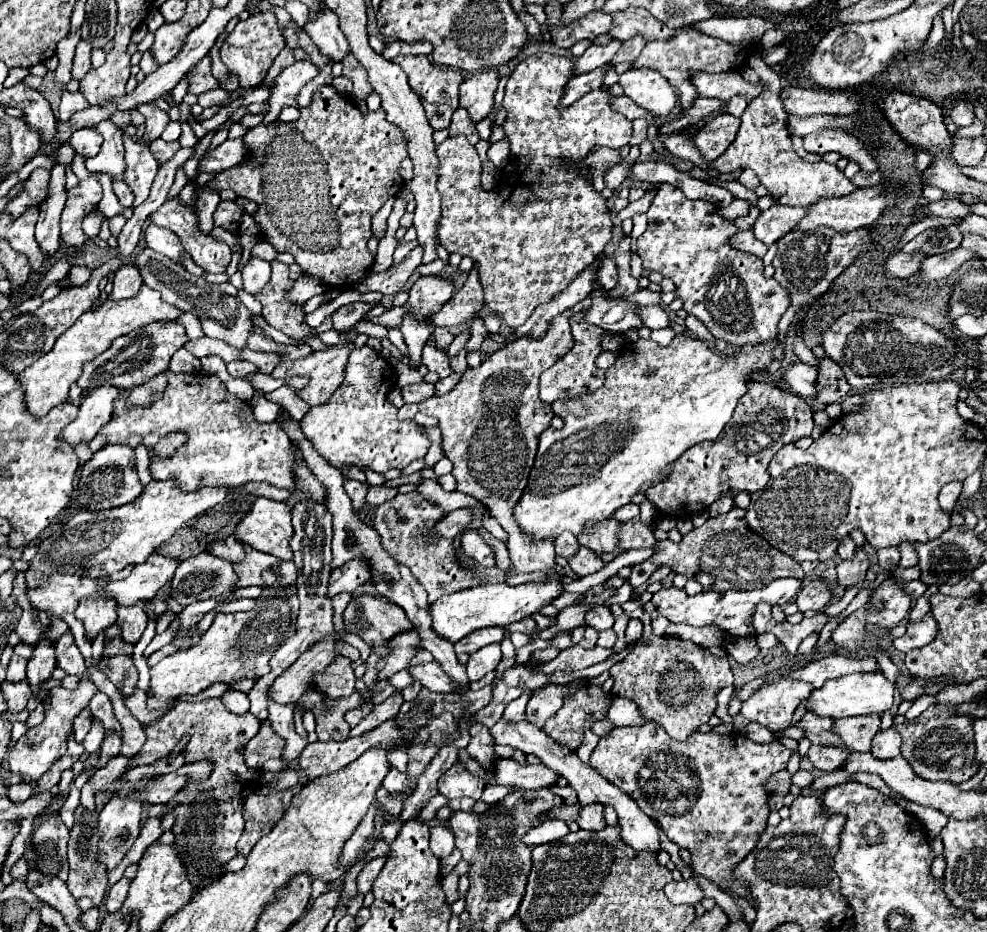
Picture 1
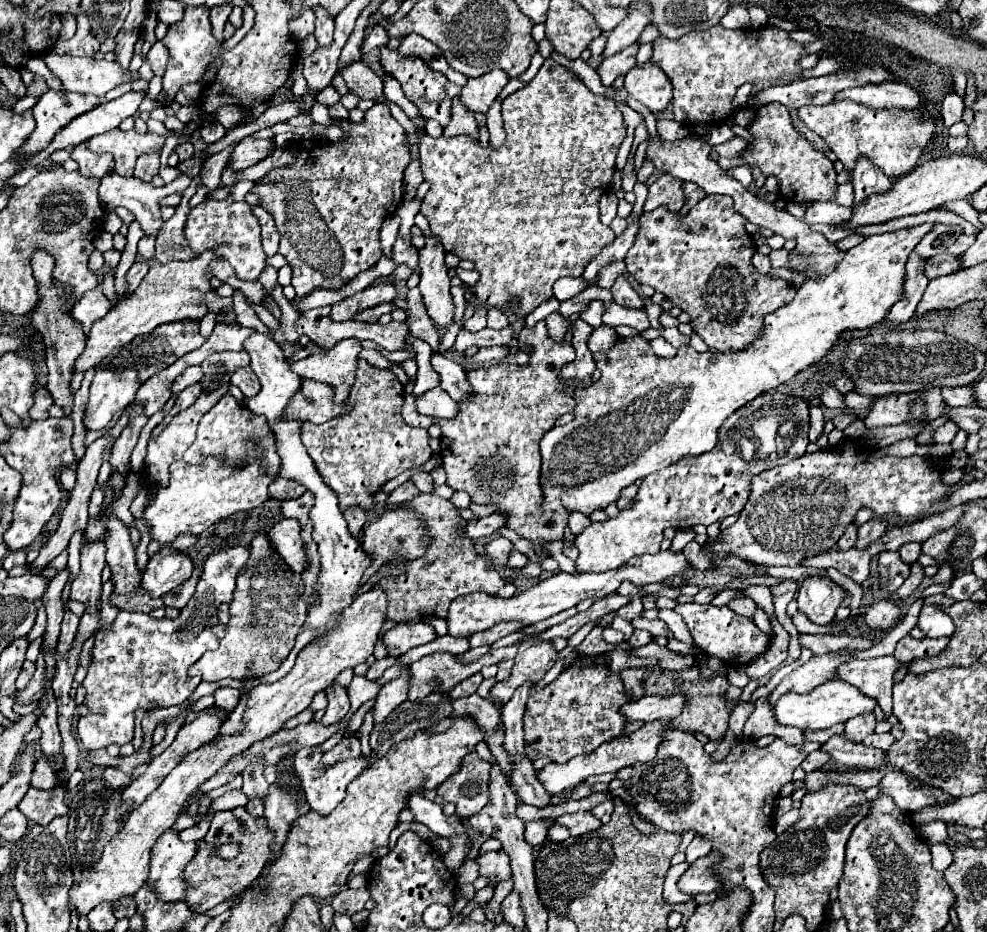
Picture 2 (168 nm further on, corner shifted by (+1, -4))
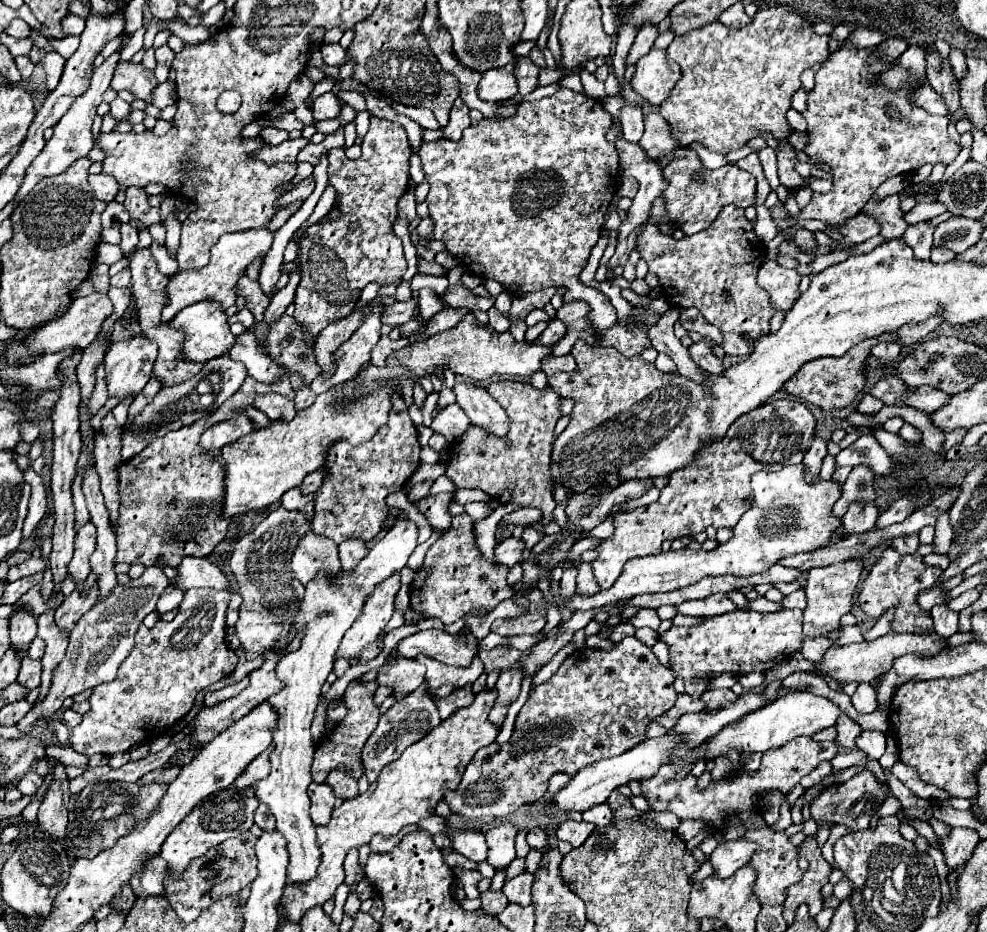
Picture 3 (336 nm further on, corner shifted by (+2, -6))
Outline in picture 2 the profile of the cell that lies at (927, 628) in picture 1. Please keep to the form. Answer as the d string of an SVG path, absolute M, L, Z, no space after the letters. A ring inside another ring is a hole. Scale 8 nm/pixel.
M924 605L918 617L918 629L928 639L938 639L938 637L950 637L954 633L954 623L944 611L936 609L934 605Z

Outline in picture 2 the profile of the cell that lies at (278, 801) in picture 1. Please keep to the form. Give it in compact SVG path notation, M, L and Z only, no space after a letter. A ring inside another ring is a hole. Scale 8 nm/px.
M236 807L230 811L216 811L216 815L212 817L210 831L204 837L204 845L198 849L198 853L194 855L194 859L188 863L184 871L188 883L186 903L196 913L200 913L246 889L268 863L268 855L272 855L270 845L272 845L272 833L268 831L268 821L264 817L252 817L244 807ZM228 841L236 841L240 845L238 857L234 857L232 861L224 861L224 859L216 859L216 855L210 855L212 845L222 845Z

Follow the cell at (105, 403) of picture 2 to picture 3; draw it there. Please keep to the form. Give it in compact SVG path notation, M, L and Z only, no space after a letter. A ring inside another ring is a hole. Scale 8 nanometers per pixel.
M143 335L113 343L105 355L109 395L123 401L127 393L141 393L153 373L155 359L157 343Z

